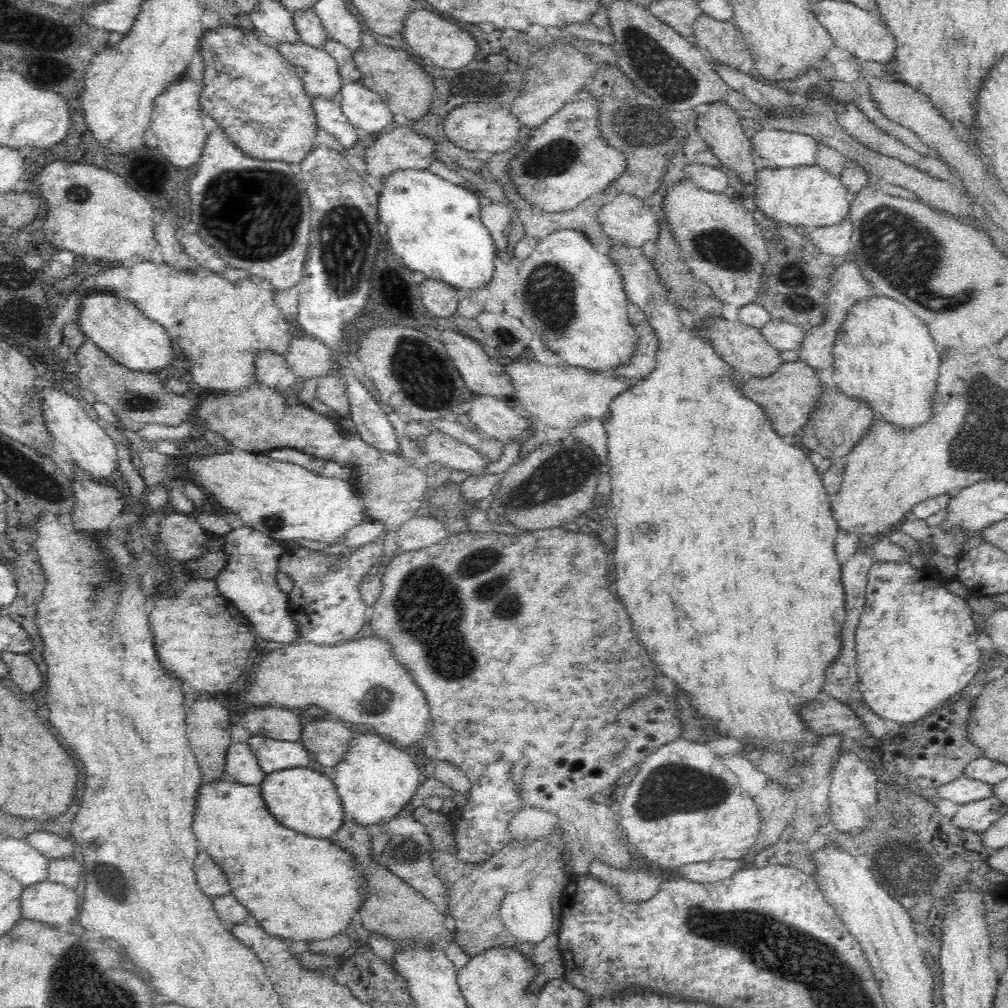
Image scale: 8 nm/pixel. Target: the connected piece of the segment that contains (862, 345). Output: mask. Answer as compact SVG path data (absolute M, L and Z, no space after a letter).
M875 293L856 300L838 328L832 356L837 388L854 399L872 404L888 422L914 428L932 416L932 392L938 380L941 355L926 323L898 300Z

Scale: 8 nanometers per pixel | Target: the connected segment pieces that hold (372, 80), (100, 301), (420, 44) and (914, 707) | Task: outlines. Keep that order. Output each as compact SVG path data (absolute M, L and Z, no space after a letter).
M362 42L353 53L353 59L360 71L360 81L370 90L377 92L392 114L402 114L410 120L420 120L428 108L434 94L432 78L412 60L410 54L388 44Z
M92 291L83 298L79 323L82 333L89 340L111 356L115 362L134 372L158 374L162 368L183 358L181 352L173 345L166 328L144 316L144 313L128 299L104 291Z
M412 10L412 12L408 12L400 32L404 40L406 40L406 44L414 50L416 56L430 58L430 62L440 66L440 68L456 70L456 68L462 68L462 66L470 64L474 60L476 48L478 48L478 44L472 38L470 32L458 28L456 24L450 24L450 22L442 20L440 16L436 16L434 12L428 12L428 10Z
M873 561L868 572L864 612L855 632L859 689L866 704L884 719L899 725L928 716L950 696L968 686L984 662L984 650L978 647L979 629L972 619L974 611L965 598L950 593L936 570L916 570L907 562Z

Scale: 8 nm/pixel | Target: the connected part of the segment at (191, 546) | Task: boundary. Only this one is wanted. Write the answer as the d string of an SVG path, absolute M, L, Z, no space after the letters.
M180 512L163 514L159 522L159 537L166 546L168 556L182 566L186 561L204 554L207 533L194 517Z

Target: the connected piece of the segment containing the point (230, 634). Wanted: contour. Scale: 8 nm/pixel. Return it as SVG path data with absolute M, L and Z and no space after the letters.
M190 579L178 598L156 598L148 614L160 662L194 690L226 690L246 668L256 632L234 603L220 594L215 579Z

